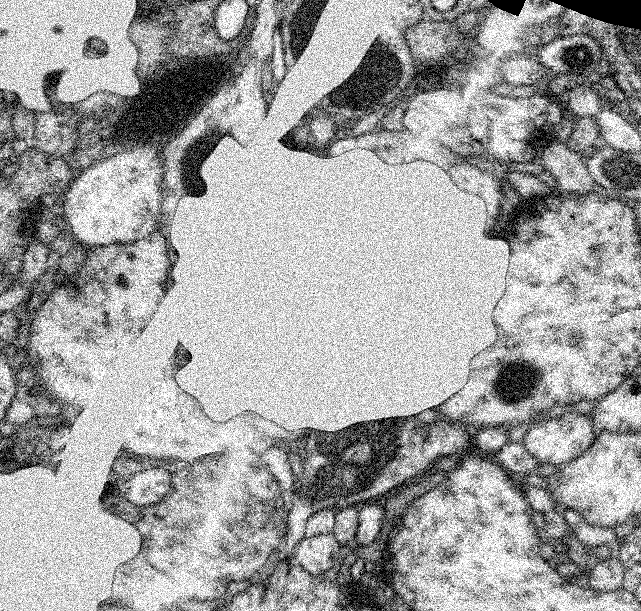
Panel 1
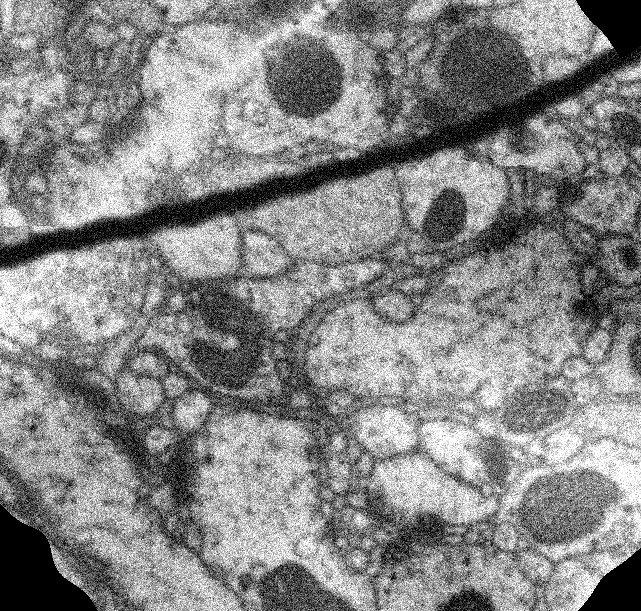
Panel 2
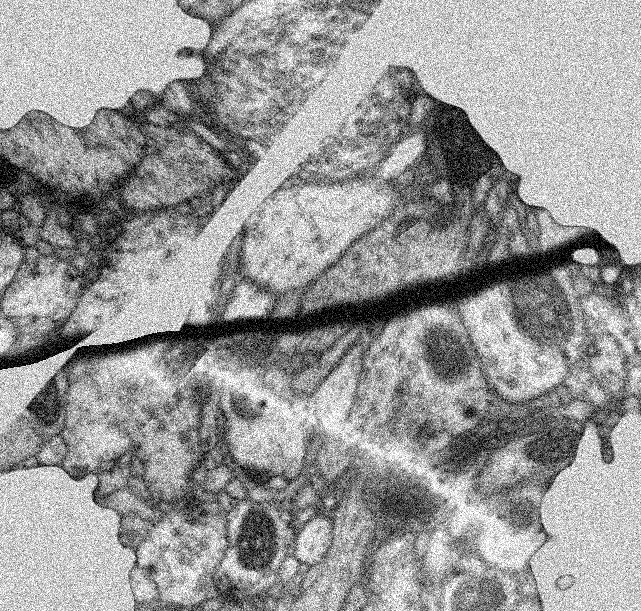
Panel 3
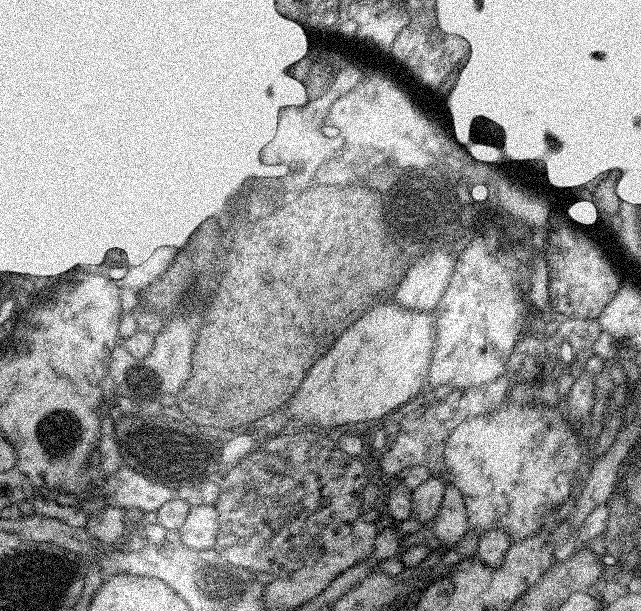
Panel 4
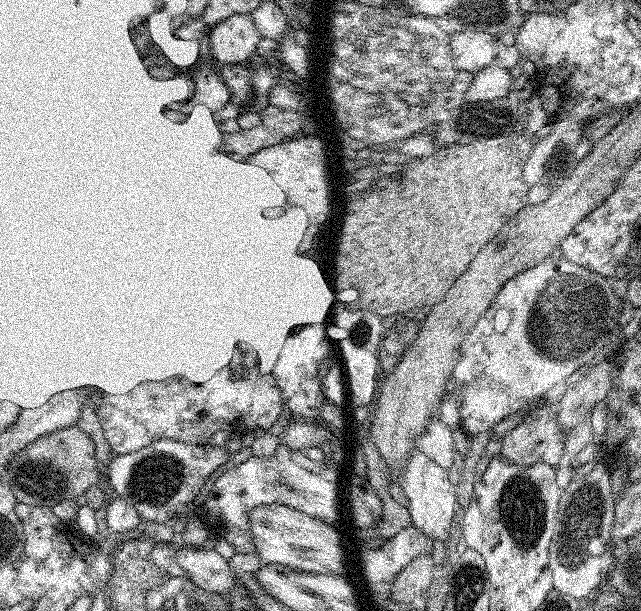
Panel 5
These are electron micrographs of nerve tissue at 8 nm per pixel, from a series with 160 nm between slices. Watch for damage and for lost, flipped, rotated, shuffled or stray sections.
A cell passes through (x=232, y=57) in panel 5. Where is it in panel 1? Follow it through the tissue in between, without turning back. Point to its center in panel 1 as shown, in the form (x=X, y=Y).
(x=319, y=556)

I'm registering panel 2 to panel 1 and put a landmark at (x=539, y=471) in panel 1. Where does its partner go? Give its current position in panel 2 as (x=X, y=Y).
(x=352, y=441)

